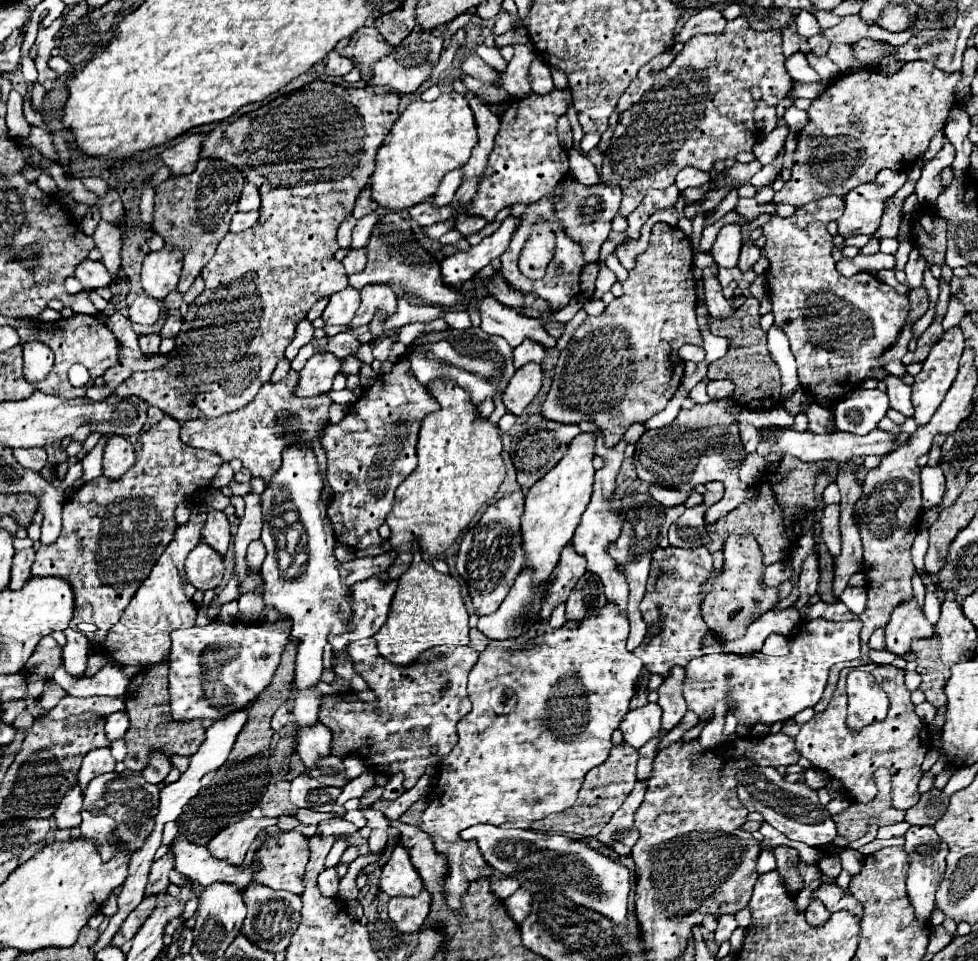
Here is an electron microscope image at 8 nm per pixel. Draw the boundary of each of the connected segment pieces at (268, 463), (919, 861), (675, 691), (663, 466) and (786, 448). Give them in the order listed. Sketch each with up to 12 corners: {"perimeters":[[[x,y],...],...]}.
{"perimeters":[[[299,373],[261,385],[217,419],[181,425],[181,441],[241,459],[269,481],[289,445],[313,445],[329,395],[293,395]],[[933,825],[911,827],[905,849],[909,901],[929,921],[947,845]],[[673,669],[659,687],[661,737],[685,715],[683,669]],[[739,407],[681,409],[635,445],[639,479],[677,491],[739,479]],[[785,429],[777,443],[761,439],[761,457],[795,455],[801,461],[883,455],[887,431],[859,437],[843,431],[817,435]]]}

